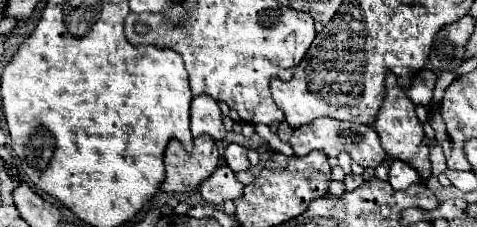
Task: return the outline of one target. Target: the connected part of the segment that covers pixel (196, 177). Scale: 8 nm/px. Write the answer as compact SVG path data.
M209 136L193 138L193 150L187 152L183 144L173 138L165 148L167 176L161 184L165 192L193 192L219 166L217 142Z

